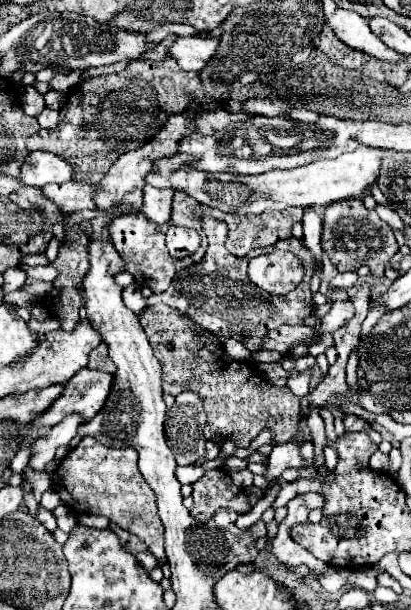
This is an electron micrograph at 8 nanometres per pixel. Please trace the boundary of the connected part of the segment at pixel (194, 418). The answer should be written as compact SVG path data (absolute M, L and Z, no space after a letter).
M183 391L181 395L177 395L175 405L167 409L167 445L183 459L177 465L195 465L199 459L203 459L205 421L207 421L207 415L203 411L203 401L195 391Z

